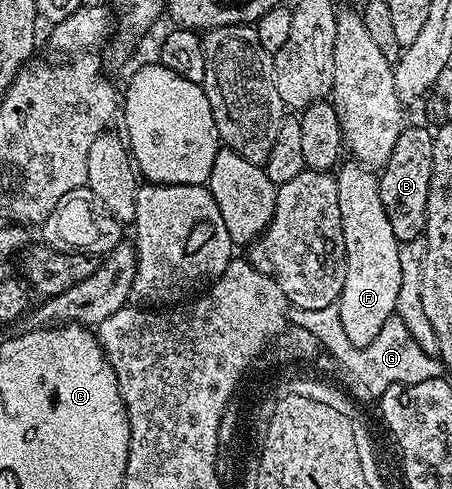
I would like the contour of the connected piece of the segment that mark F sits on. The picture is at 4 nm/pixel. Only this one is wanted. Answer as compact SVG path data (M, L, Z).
M351 158L337 168L337 202L341 202L341 230L345 234L345 286L339 295L339 317L349 342L357 347L373 342L385 322L395 316L397 294L401 294L401 241L389 226L381 206L379 177L366 164Z

